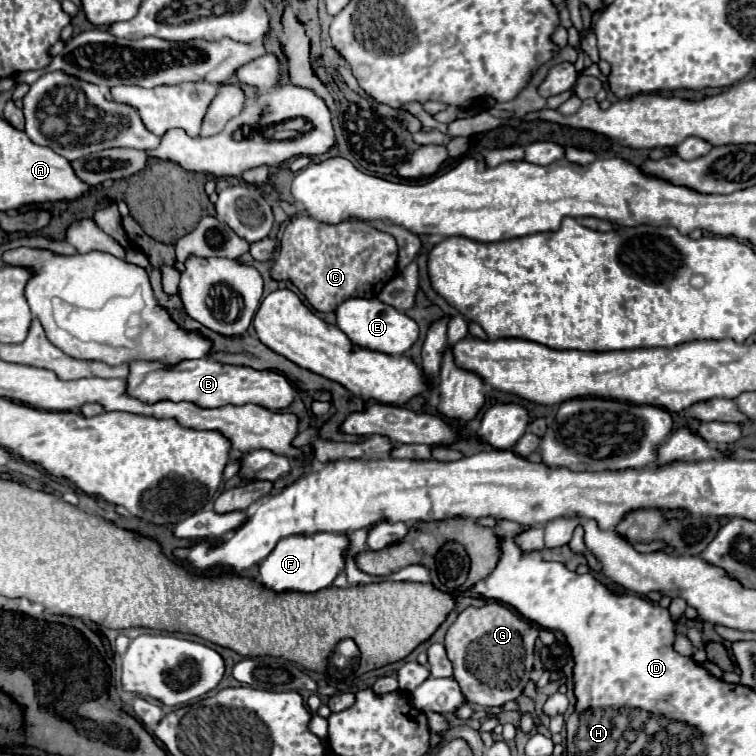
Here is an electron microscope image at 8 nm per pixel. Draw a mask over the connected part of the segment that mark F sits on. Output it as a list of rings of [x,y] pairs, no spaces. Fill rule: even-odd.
[[[317,532],[313,536],[289,536],[277,542],[273,552],[259,564],[257,580],[273,592],[317,592],[335,580],[343,570],[343,550],[347,548],[345,534]]]

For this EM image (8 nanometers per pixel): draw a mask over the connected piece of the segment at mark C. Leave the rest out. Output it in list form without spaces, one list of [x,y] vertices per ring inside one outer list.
[[[299,216],[285,226],[281,248],[271,270],[271,276],[275,280],[289,278],[307,296],[309,304],[319,312],[333,312],[341,302],[349,298],[373,298],[389,280],[395,278],[395,274],[397,274],[397,242],[391,234],[377,230],[367,222],[343,222],[339,226],[321,224],[319,230],[319,222],[309,216]]]

